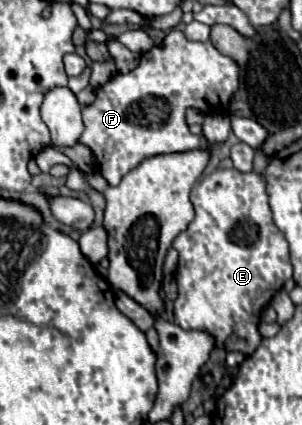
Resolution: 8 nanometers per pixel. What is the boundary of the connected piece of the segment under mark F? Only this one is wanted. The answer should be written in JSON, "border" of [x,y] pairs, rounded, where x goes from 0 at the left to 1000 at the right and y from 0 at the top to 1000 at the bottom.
{"border":[[[563,71],[530,108],[503,108],[490,122],[464,132],[464,151],[417,169],[371,179],[344,202],[318,212],[318,235],[298,249],[272,254],[278,278],[278,315],[265,334],[285,339],[311,367],[325,395],[338,395],[338,414],[358,433],[397,433],[404,414],[424,409],[444,391],[457,391],[477,372],[517,362],[563,362],[563,358],[609,358],[682,344],[669,320],[642,320],[623,306],[609,268],[623,254],[656,254],[675,268],[702,264],[748,264],[762,240],[762,216],[775,221],[795,202],[795,155],[762,136],[742,132],[715,108],[689,99],[636,99],[616,89],[603,71]]]}

